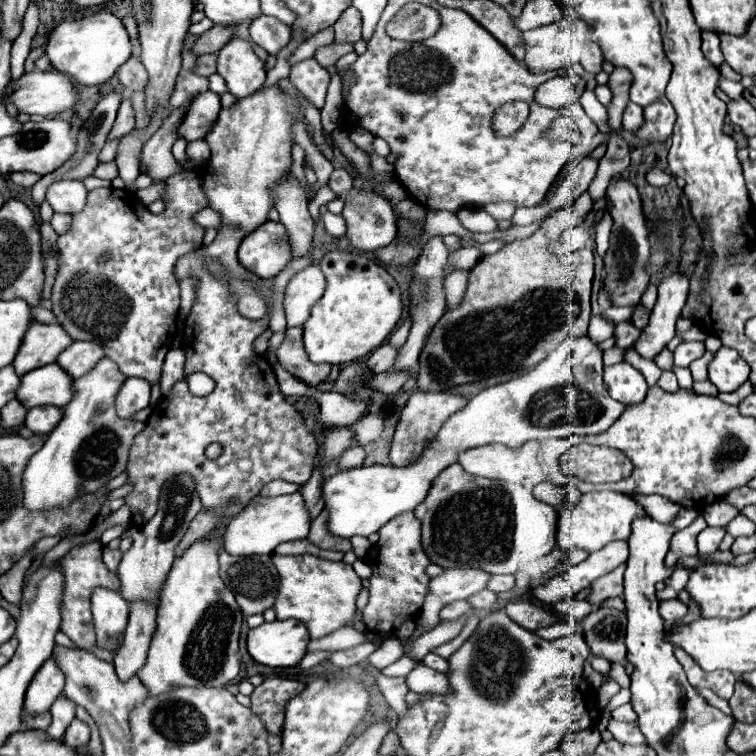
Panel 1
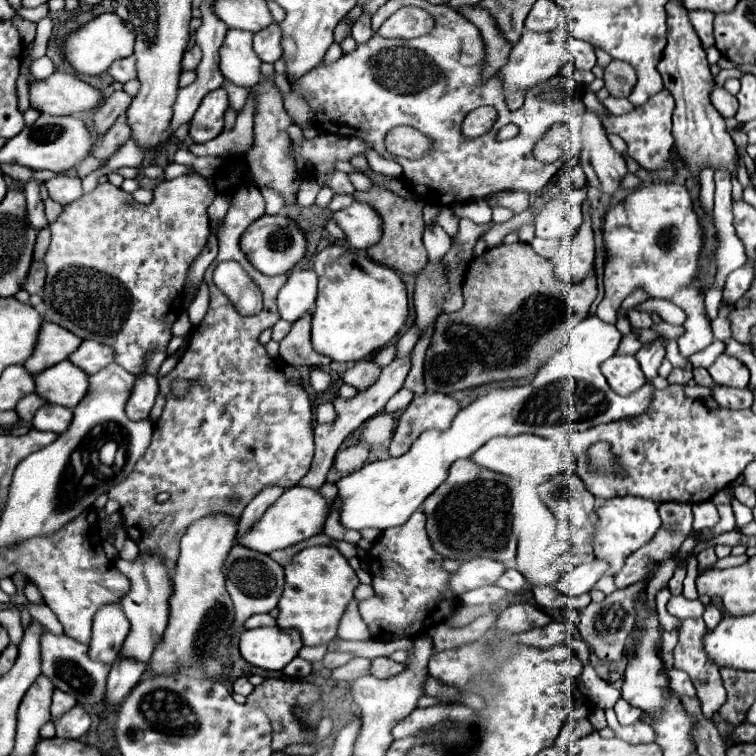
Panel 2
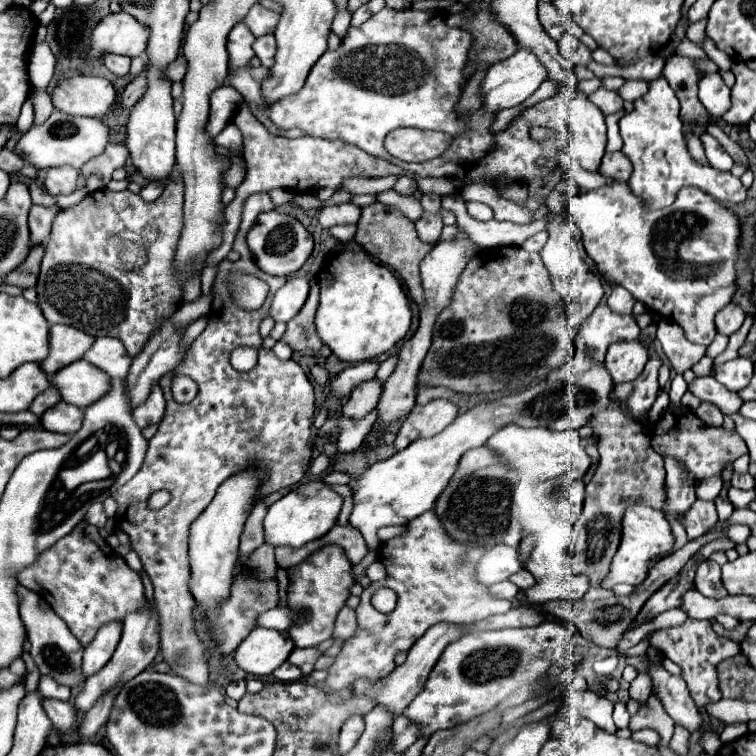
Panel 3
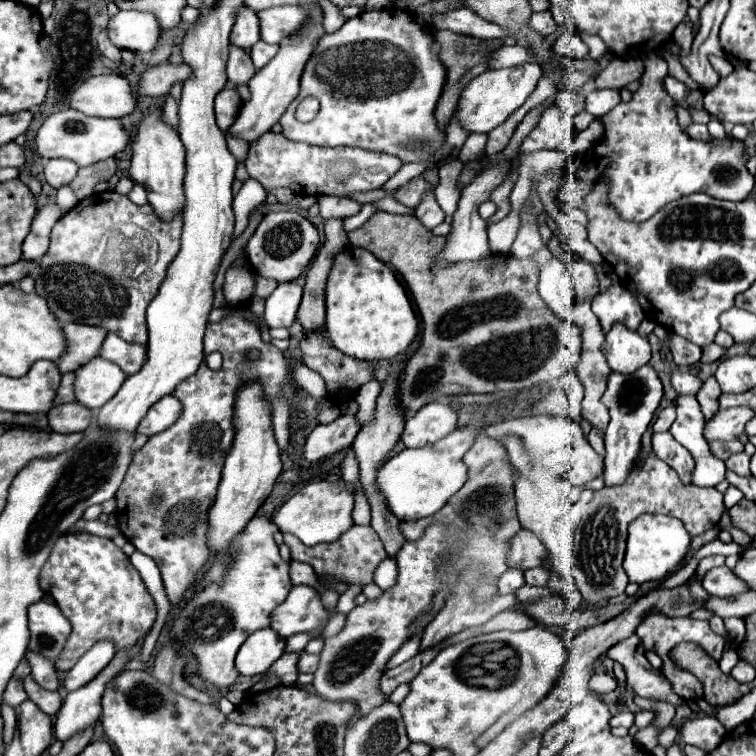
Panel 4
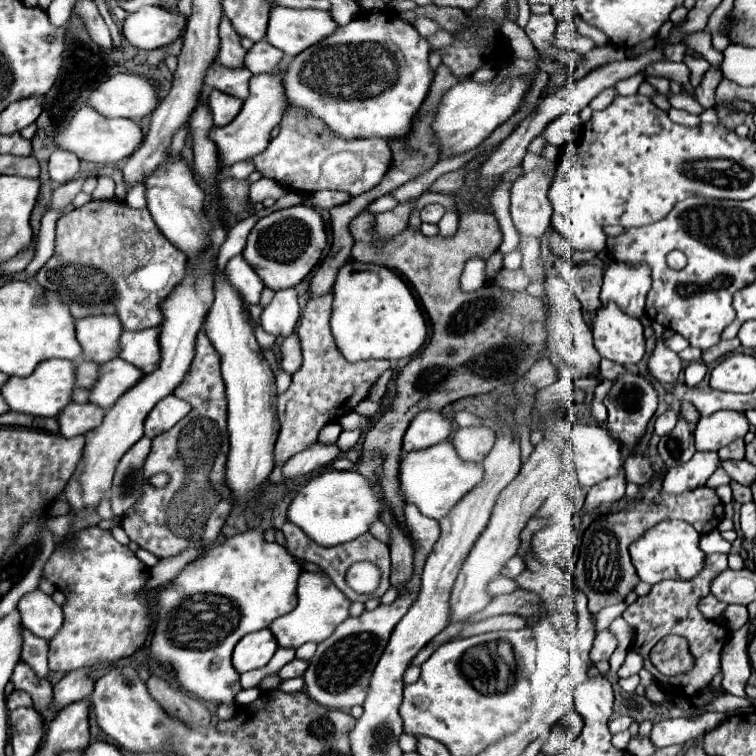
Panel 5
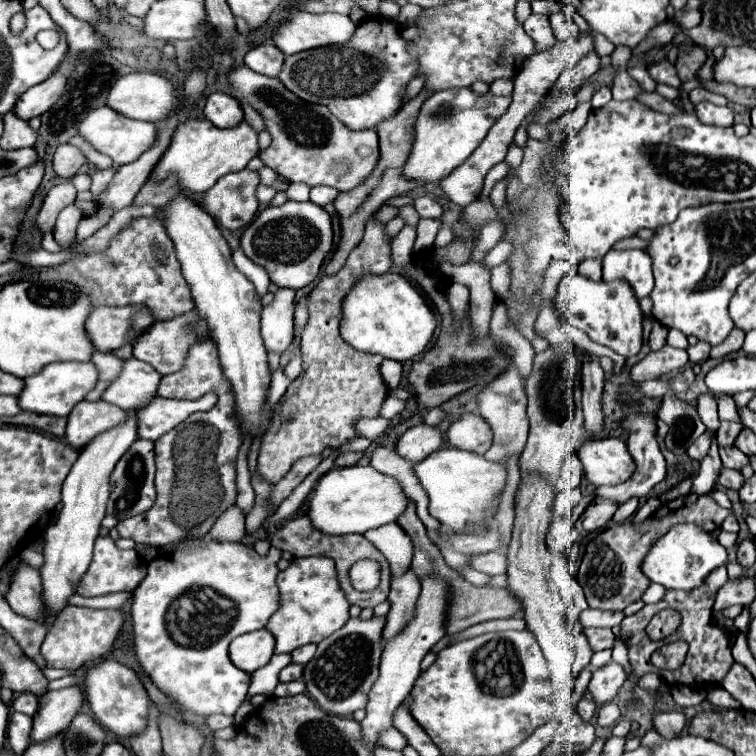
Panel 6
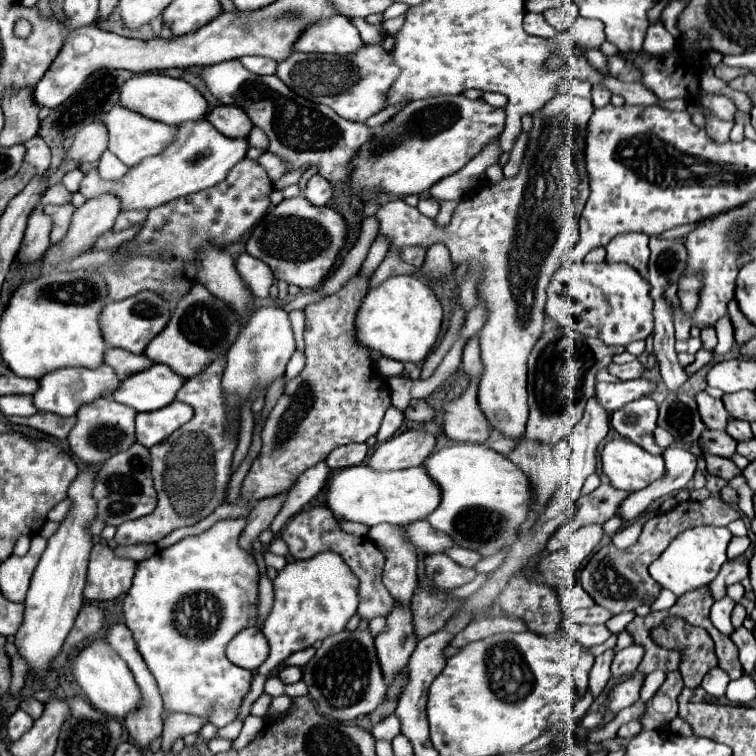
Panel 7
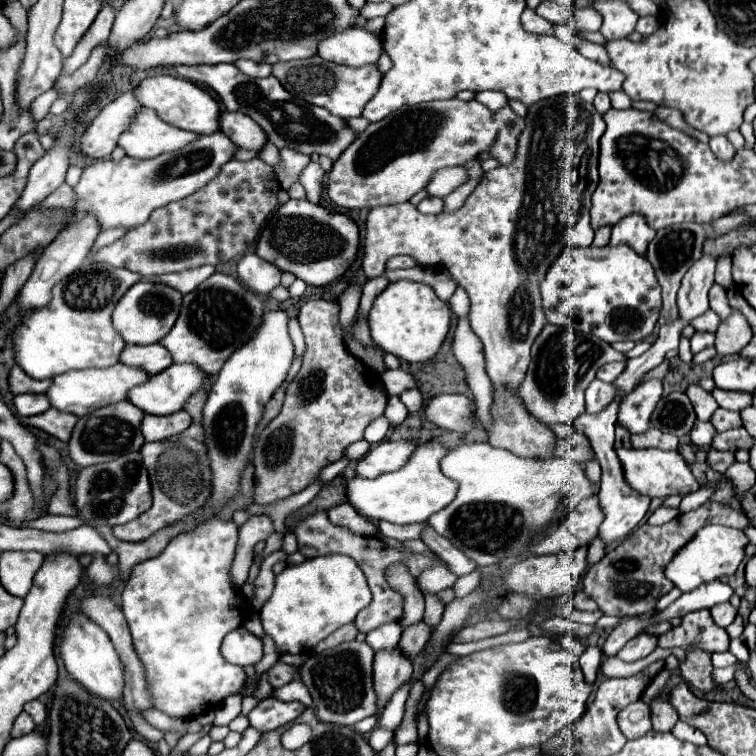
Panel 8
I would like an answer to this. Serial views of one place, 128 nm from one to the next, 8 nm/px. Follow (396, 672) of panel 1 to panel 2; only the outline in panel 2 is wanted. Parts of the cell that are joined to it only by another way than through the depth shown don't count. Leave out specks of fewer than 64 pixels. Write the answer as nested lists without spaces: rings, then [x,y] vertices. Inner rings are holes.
[[[374,658],[372,664],[370,664],[370,672],[376,676],[376,678],[388,678],[396,672],[400,672],[404,664],[396,664],[394,660],[390,658]]]

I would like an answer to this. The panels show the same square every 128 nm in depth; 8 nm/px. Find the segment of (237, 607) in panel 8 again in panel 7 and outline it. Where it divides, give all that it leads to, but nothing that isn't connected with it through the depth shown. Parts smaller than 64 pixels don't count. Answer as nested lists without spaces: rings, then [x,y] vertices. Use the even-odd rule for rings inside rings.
[[[246,518],[218,520],[210,530],[198,536],[186,536],[180,542],[156,552],[150,560],[138,562],[134,582],[122,602],[124,622],[132,630],[138,650],[158,682],[164,712],[208,716],[216,728],[224,728],[236,718],[252,680],[248,670],[234,666],[224,656],[226,644],[236,636],[236,632],[256,626],[258,618],[256,560],[238,546],[238,538],[245,526]]]

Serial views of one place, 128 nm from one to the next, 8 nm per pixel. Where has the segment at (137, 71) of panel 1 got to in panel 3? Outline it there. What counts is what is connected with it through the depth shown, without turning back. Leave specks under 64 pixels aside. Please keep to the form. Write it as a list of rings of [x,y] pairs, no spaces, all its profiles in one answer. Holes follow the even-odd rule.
[[[104,54],[102,60],[104,60],[104,64],[108,66],[108,70],[112,70],[116,76],[126,76],[128,70],[130,70],[130,58],[128,58],[128,56]]]

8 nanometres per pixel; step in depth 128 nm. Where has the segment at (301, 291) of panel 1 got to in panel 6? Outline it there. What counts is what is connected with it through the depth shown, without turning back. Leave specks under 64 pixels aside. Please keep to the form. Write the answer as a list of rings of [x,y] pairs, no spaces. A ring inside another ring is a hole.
[[[280,288],[274,302],[260,312],[262,338],[268,352],[282,354],[294,338],[294,294],[290,288]]]

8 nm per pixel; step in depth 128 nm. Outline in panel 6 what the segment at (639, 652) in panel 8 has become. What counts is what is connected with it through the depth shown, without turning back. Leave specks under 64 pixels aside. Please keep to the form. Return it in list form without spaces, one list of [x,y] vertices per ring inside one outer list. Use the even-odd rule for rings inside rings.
[[[610,662],[610,664],[598,668],[592,674],[592,680],[590,680],[588,690],[594,694],[596,702],[602,706],[602,704],[610,702],[618,694],[620,686],[626,680],[628,680],[628,674],[624,672],[624,668],[620,664],[616,664],[616,662]]]

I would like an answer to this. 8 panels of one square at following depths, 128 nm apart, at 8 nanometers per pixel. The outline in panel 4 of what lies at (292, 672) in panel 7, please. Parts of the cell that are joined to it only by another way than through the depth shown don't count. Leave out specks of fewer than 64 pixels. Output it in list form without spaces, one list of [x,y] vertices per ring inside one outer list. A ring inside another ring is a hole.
[[[300,652],[300,658],[298,658],[298,672],[300,674],[312,674],[316,670],[316,660],[318,656],[314,654],[308,654],[308,652]]]

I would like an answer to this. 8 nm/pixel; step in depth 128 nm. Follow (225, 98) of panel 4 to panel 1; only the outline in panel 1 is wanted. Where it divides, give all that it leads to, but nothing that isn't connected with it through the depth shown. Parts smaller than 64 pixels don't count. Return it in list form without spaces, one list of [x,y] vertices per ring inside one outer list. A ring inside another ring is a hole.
[[[206,90],[200,96],[196,96],[190,104],[188,114],[184,116],[184,120],[180,124],[178,136],[186,138],[188,142],[206,138],[206,134],[210,132],[212,124],[218,118],[220,108],[222,108],[220,106],[220,96],[214,94],[212,90]]]

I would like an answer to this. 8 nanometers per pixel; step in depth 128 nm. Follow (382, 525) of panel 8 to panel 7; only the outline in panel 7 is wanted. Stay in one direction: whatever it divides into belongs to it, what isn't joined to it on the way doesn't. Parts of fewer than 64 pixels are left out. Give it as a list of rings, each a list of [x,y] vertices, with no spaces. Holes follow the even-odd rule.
[[[426,520],[406,524],[404,532],[408,536],[408,542],[416,550],[420,550],[424,554],[428,554],[428,552],[444,552],[444,548],[454,546],[452,540],[448,540],[448,536],[444,536],[442,532],[436,532]]]

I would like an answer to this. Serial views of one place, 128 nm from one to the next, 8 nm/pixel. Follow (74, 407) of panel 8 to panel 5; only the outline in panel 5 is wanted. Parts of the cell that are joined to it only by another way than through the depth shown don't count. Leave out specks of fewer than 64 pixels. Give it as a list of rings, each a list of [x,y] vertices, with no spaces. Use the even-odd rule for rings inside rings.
[[[46,360],[26,378],[10,378],[8,386],[2,388],[2,396],[10,410],[32,414],[32,416],[58,416],[64,406],[70,404],[76,384],[76,362],[72,360]]]

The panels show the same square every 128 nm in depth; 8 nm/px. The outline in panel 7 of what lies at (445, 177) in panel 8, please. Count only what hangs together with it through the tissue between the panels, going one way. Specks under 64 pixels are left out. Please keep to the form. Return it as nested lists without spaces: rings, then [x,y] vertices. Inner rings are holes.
[[[498,142],[488,144],[488,148],[484,148],[484,152],[480,152],[480,156],[472,158],[460,172],[456,172],[452,176],[446,176],[444,180],[436,182],[430,188],[430,194],[436,200],[462,200],[462,198],[466,198],[484,180],[484,170],[490,164],[498,162],[500,152],[502,150],[498,148]]]

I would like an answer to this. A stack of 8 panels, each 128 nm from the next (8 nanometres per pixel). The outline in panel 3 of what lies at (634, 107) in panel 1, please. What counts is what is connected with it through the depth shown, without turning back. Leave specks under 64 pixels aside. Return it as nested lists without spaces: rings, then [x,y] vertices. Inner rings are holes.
[[[598,88],[594,94],[590,94],[590,102],[596,104],[602,110],[602,114],[606,114],[606,116],[622,110],[622,106],[624,106],[624,100],[618,96],[618,92],[612,92],[606,88]]]

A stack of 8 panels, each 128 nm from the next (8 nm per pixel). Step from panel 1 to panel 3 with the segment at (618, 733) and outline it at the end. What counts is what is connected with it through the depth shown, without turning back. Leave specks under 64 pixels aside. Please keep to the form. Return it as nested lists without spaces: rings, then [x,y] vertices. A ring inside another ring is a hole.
[[[582,692],[578,714],[596,722],[602,730],[612,732],[612,702],[606,696],[596,696],[594,692]],[[646,728],[646,730],[638,730],[638,732],[634,732],[634,734],[632,734],[632,740],[642,742],[642,744],[650,744],[650,746],[656,746],[656,744],[660,742],[660,736],[658,736],[656,730]]]

